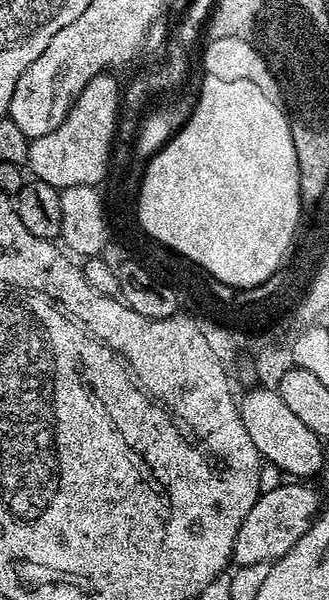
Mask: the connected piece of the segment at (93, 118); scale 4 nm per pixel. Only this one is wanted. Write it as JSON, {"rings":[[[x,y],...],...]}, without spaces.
{"rings":[[[117,75],[93,76],[88,86],[78,92],[64,122],[52,134],[30,140],[26,164],[33,179],[48,182],[48,186],[59,190],[68,186],[98,186],[107,179],[120,109],[120,82],[114,76]]]}

